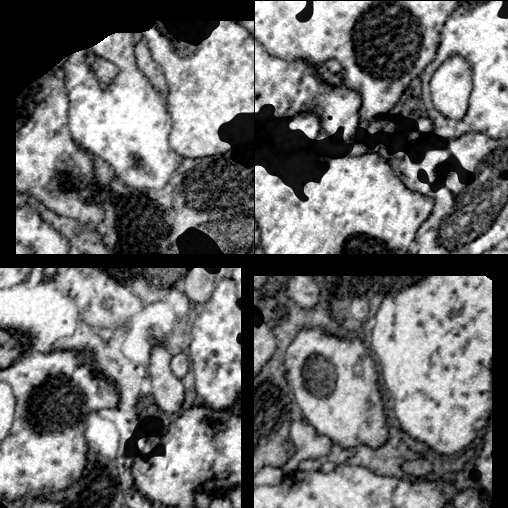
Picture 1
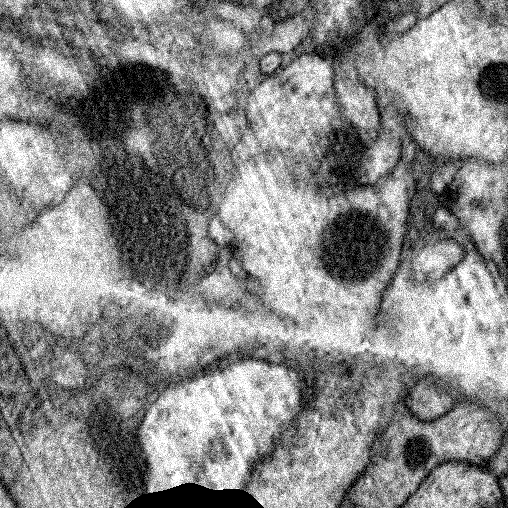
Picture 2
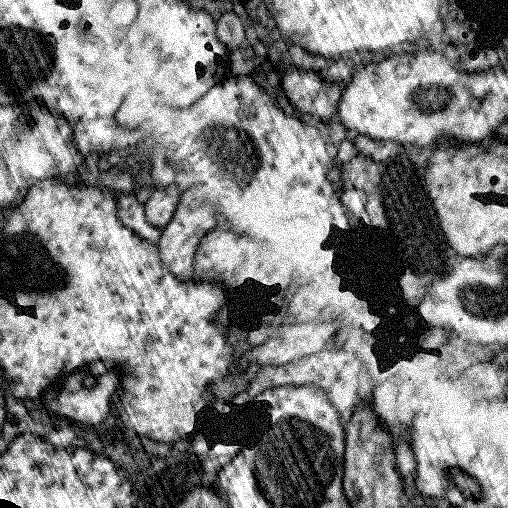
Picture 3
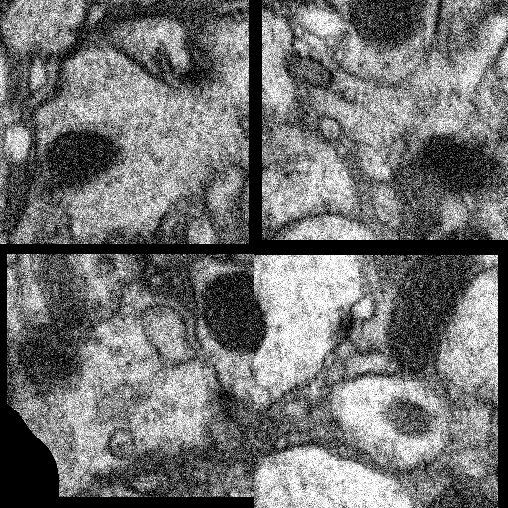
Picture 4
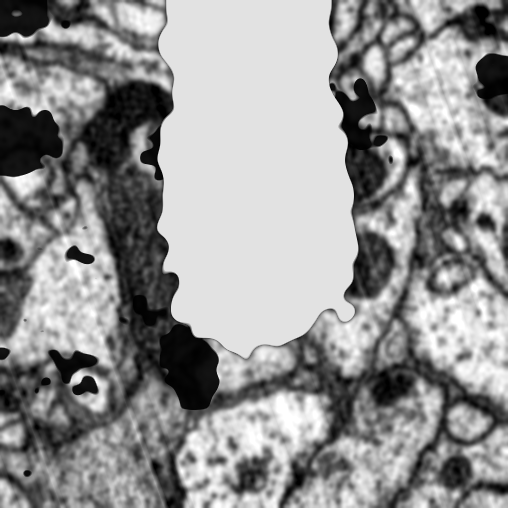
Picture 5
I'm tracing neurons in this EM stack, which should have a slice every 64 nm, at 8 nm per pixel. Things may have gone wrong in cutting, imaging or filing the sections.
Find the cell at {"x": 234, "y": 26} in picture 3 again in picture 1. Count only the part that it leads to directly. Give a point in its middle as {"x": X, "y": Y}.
{"x": 467, "y": 504}

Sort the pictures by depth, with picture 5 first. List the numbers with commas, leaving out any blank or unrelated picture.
5, 2, 1, 4, 3

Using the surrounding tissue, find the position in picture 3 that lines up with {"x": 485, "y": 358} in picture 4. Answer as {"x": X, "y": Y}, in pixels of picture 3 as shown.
{"x": 481, "y": 172}

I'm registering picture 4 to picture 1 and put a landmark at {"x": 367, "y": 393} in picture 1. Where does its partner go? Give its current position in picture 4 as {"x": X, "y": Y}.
{"x": 357, "y": 439}

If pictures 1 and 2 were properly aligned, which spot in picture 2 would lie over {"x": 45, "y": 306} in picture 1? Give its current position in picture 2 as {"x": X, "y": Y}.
{"x": 136, "y": 2}

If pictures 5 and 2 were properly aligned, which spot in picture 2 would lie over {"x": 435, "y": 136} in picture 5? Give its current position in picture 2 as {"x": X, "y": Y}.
{"x": 428, "y": 118}

